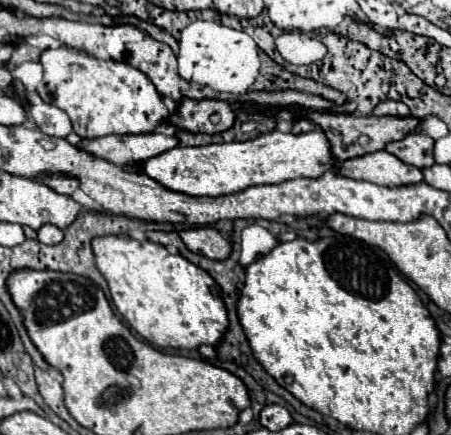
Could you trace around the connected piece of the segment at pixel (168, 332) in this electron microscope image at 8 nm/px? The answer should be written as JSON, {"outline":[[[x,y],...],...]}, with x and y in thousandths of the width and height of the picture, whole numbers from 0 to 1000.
{"outline":[[[253,538],[217,543],[204,547],[204,575],[262,720],[317,779],[350,800],[390,805],[435,805],[448,791],[479,795],[492,782],[506,726],[492,667],[461,625],[333,552],[306,556]]]}

